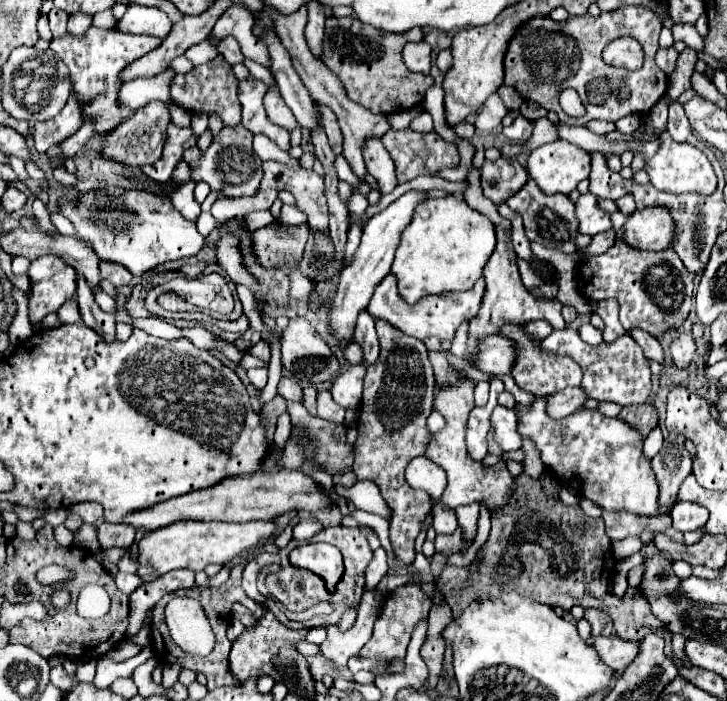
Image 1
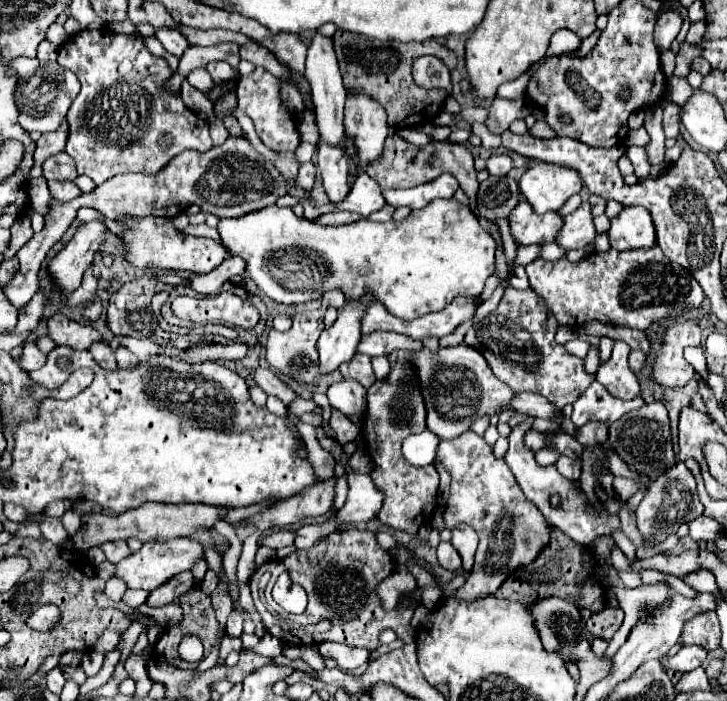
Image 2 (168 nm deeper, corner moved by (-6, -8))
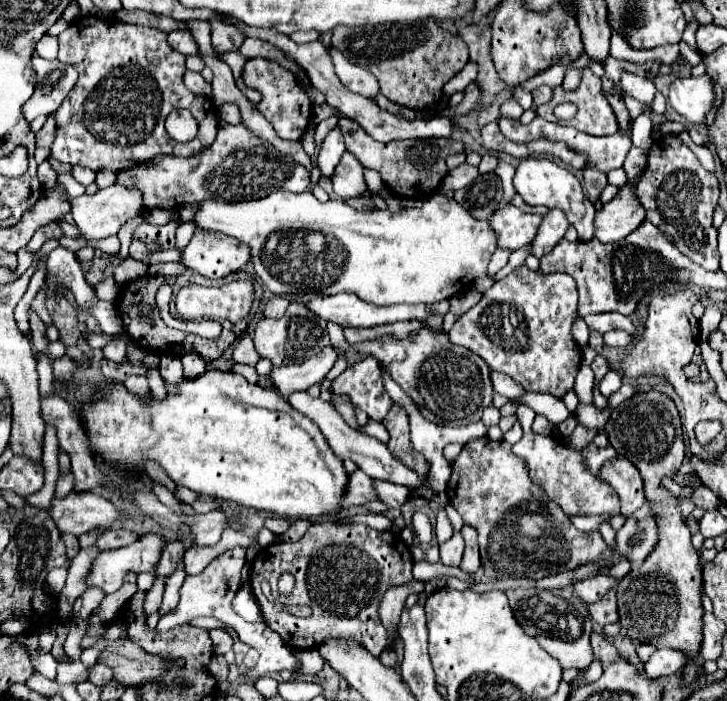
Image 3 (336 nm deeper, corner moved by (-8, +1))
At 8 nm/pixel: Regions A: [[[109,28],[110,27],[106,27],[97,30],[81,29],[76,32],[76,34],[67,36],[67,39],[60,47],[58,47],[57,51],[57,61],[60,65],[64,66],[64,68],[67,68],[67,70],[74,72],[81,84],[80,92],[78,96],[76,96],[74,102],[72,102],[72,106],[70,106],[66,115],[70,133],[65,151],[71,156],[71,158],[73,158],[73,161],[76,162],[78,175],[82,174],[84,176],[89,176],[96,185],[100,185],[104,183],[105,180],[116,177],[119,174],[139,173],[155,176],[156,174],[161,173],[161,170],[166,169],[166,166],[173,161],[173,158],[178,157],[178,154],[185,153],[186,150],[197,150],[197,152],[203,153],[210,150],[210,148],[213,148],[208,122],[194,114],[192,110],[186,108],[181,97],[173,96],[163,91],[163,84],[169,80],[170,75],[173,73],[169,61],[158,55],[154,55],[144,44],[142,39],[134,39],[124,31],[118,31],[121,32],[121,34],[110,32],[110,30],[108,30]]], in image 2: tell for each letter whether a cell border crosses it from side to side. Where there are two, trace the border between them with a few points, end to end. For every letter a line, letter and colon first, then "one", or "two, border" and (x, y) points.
A: one

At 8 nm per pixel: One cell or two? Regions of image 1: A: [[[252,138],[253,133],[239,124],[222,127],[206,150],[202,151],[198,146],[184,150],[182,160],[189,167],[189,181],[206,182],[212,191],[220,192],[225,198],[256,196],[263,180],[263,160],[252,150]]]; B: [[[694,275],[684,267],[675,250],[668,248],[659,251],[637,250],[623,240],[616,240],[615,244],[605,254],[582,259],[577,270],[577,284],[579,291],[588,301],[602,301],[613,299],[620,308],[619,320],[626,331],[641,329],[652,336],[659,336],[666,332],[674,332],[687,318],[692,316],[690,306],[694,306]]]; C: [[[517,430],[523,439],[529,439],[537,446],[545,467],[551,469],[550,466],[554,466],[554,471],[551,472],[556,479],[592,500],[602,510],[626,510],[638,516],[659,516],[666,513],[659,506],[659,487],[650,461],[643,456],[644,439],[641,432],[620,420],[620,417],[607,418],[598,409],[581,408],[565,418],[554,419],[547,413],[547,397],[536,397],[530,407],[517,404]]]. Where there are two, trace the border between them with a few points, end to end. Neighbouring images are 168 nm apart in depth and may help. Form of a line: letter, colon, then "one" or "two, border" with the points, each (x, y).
A: one
B: one
C: one

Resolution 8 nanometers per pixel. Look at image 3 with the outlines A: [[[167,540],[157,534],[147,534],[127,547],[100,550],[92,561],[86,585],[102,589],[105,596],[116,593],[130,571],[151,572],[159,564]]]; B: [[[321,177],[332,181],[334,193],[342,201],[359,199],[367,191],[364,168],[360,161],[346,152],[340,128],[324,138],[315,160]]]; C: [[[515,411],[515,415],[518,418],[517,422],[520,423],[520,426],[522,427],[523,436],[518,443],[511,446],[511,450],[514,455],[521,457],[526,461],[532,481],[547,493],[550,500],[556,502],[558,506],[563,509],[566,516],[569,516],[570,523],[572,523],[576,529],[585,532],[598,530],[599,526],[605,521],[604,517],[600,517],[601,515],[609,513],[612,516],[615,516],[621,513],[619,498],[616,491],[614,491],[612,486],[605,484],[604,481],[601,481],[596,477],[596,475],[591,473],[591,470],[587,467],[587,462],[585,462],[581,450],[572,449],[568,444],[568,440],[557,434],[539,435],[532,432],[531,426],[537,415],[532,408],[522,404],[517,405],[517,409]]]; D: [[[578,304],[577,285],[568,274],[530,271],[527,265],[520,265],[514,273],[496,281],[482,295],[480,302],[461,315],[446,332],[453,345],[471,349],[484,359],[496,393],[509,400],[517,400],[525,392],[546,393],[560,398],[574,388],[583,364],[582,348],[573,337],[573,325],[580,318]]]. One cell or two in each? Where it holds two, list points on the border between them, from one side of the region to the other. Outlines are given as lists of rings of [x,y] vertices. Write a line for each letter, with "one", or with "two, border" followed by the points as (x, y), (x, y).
A: one
B: two, border (345, 151), (335, 166), (331, 179)
C: two, border (569, 516), (571, 514), (599, 516)
D: two, border (489, 368), (505, 372), (525, 391)

